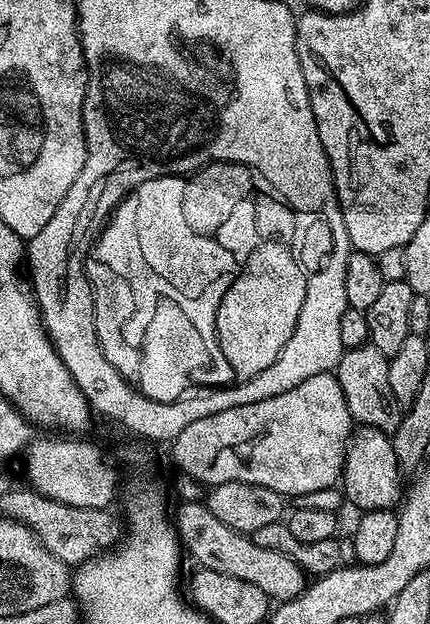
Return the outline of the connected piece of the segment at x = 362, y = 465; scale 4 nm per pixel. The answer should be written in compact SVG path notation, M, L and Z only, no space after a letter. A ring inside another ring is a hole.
M354 428L345 447L345 467L339 478L344 500L350 501L357 511L396 510L403 500L401 476L403 470L397 464L392 436L378 429Z

